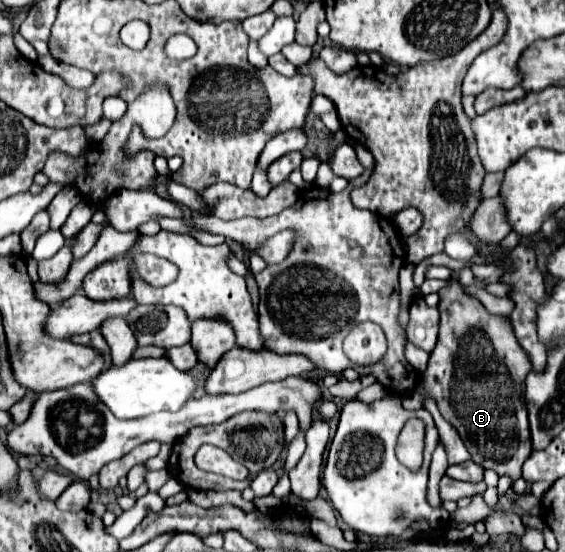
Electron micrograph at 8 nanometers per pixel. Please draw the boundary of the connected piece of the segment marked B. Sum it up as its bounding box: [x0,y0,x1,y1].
[422,277,532,483]

